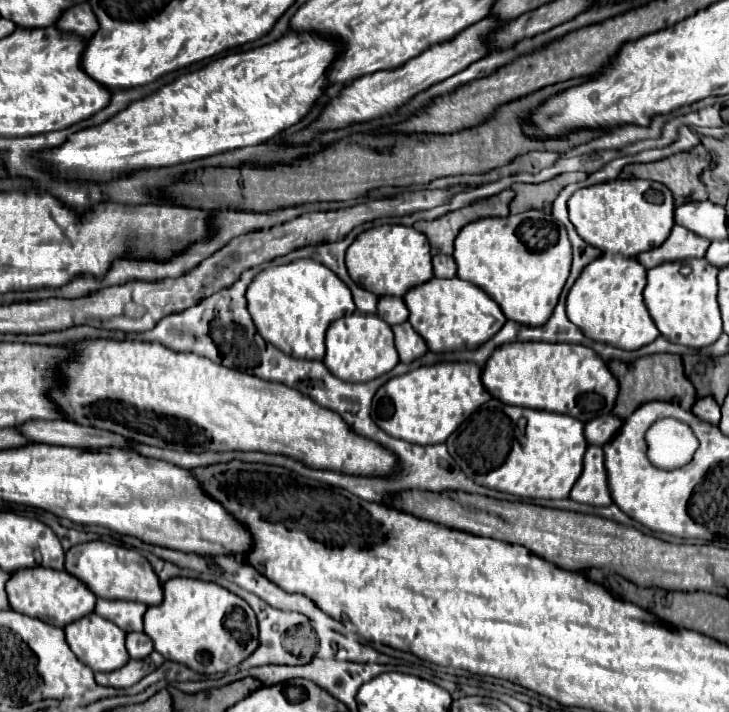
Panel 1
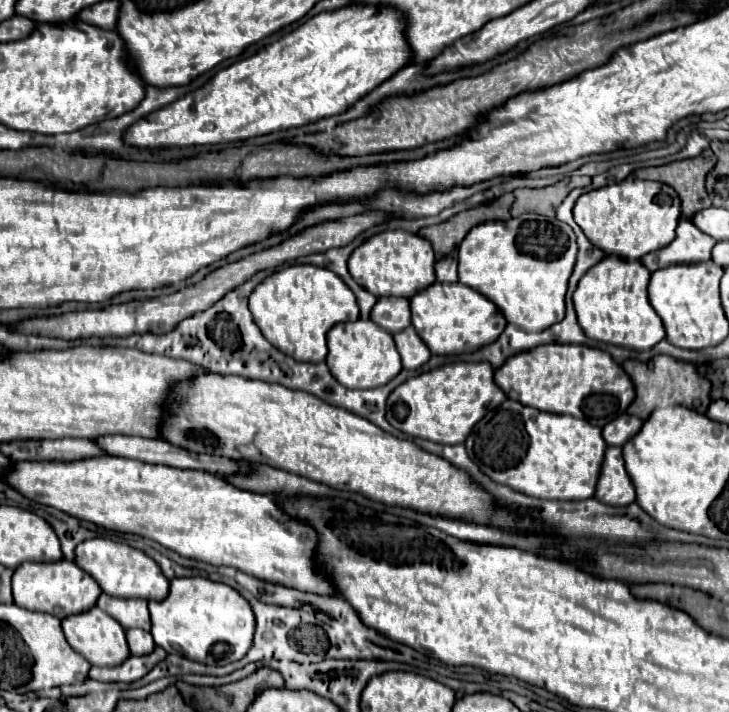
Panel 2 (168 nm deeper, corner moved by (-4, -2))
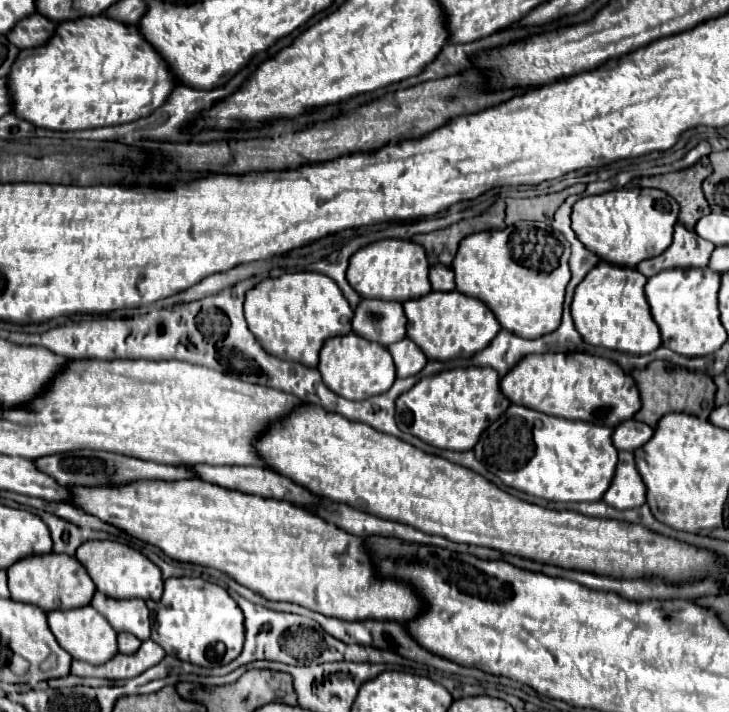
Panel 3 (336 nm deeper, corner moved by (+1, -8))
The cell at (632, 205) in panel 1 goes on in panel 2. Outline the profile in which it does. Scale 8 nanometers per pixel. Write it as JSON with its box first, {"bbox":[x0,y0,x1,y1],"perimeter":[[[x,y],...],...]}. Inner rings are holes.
{"bbox":[574,179,680,259],"perimeter":[[[624,179],[620,183],[588,191],[580,195],[574,205],[574,221],[590,243],[608,255],[624,259],[640,259],[646,253],[666,247],[676,235],[674,231],[680,215],[680,199],[670,185],[640,179]]]}

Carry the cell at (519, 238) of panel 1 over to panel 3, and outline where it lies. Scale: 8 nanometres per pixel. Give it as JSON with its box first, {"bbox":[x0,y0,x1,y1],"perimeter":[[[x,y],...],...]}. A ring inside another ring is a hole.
{"bbox":[453,221,571,339],"perimeter":[[[519,221],[505,229],[473,233],[459,243],[453,260],[457,291],[493,309],[503,329],[537,339],[553,333],[561,323],[565,287],[571,279],[569,255],[571,247],[563,233],[539,221]]]}

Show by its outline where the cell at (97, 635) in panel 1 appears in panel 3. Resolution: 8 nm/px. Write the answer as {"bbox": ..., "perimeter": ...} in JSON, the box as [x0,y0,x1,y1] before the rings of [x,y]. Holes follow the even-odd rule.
{"bbox":[47,605,117,665],"perimeter":[[[91,605],[81,607],[81,609],[67,609],[65,613],[47,613],[47,621],[49,621],[49,627],[51,627],[55,639],[59,641],[59,645],[73,659],[87,661],[91,665],[101,665],[117,653],[117,633],[115,633],[115,629]]]}

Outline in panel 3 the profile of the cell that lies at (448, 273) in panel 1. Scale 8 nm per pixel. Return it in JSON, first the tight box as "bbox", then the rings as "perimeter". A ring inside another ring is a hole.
{"bbox":[429,265,455,291],"perimeter":[[[433,265],[429,269],[429,279],[431,279],[433,289],[437,289],[437,291],[453,291],[455,289],[453,269],[447,265]]]}

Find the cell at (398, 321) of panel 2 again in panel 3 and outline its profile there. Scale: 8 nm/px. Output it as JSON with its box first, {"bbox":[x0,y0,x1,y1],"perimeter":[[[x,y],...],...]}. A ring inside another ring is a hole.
{"bbox":[353,299,407,345],"perimeter":[[[363,299],[353,315],[353,333],[381,345],[391,345],[405,337],[407,317],[397,301]]]}

